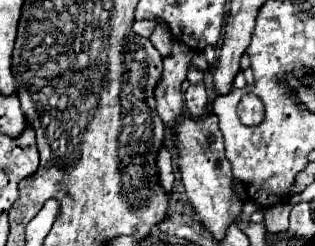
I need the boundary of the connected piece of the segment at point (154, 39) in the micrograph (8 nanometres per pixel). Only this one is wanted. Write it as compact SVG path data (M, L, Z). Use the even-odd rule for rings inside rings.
M158 23L156 29L150 35L150 43L160 51L160 55L170 55L170 47L172 47L172 33L168 31L168 27L164 29L164 23Z

